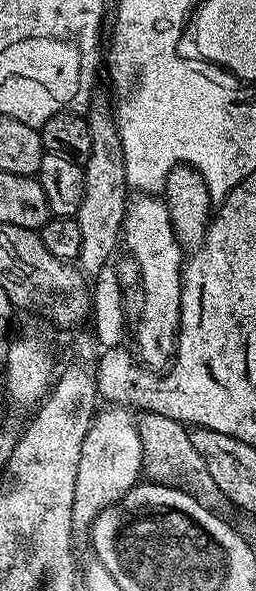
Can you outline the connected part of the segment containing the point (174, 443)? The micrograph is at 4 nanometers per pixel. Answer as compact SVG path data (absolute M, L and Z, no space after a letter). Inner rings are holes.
M142 412L137 417L136 423L142 443L142 466L145 475L153 483L169 484L191 494L197 493L202 498L215 495L212 474L208 474L208 469L204 467L204 458L196 454L187 425L176 422L172 418L164 418L164 414L155 412Z

